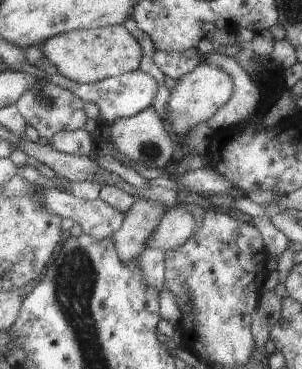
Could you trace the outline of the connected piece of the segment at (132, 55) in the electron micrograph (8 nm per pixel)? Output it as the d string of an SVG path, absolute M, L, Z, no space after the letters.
M122 25L75 29L49 37L39 46L43 57L53 63L57 77L67 77L78 83L90 83L128 73L139 67L142 47Z

